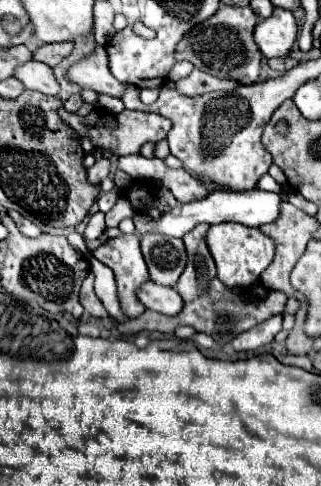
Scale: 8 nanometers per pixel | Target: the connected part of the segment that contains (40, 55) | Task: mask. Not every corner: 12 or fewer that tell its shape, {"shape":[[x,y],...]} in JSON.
{"shape":[[75,42],[43,44],[33,58],[57,66],[71,54]]}

